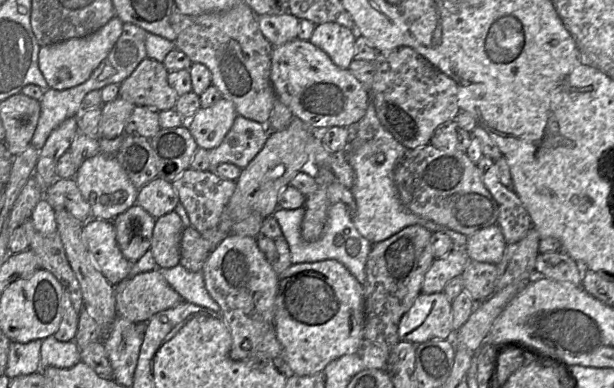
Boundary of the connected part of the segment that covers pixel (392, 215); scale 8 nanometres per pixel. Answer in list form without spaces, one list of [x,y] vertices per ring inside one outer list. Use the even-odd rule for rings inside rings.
[[[371,93],[366,113],[352,129],[352,132],[357,128],[372,128],[374,131],[374,136],[369,141],[365,142],[355,151],[350,151],[347,155],[348,162],[355,172],[355,181],[350,190],[356,202],[356,210],[352,216],[352,220],[358,232],[372,244],[376,244],[388,239],[408,226],[421,225],[431,233],[446,233],[453,241],[455,248],[464,249],[468,240],[467,236],[436,224],[433,221],[423,219],[406,210],[401,204],[394,182],[394,169],[405,156],[408,149],[381,125],[376,114]],[[379,152],[385,155],[385,160],[381,164],[377,164],[375,161],[375,155]]]

